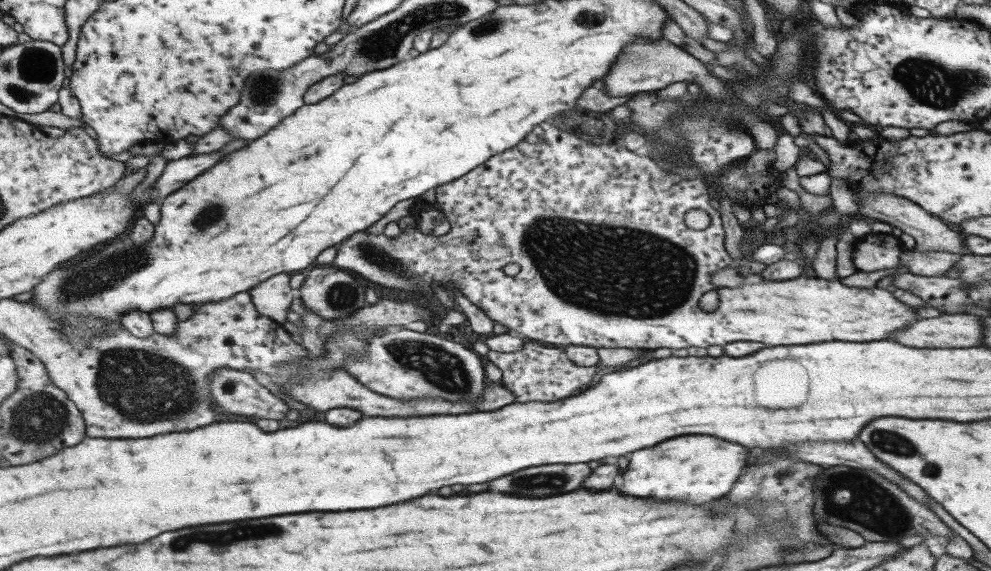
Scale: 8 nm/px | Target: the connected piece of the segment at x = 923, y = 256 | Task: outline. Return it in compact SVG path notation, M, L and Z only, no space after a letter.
M914 249L901 251L901 264L915 276L943 276L959 261L960 254L952 252L917 252Z

